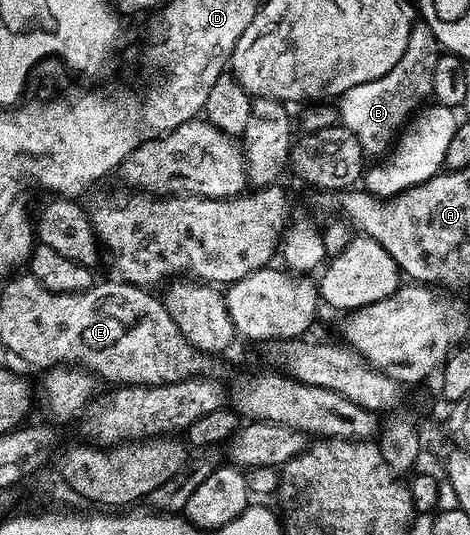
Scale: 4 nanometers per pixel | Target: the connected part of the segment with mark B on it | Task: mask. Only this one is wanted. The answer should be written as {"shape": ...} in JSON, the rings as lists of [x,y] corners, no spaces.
{"shape":[[[414,24],[407,51],[403,51],[403,59],[399,59],[399,63],[395,63],[395,67],[391,67],[387,75],[371,83],[351,87],[351,91],[341,94],[340,124],[345,125],[357,136],[366,158],[384,158],[404,130],[407,118],[416,114],[430,100],[433,92],[433,72],[438,56],[439,46],[428,25]]]}

